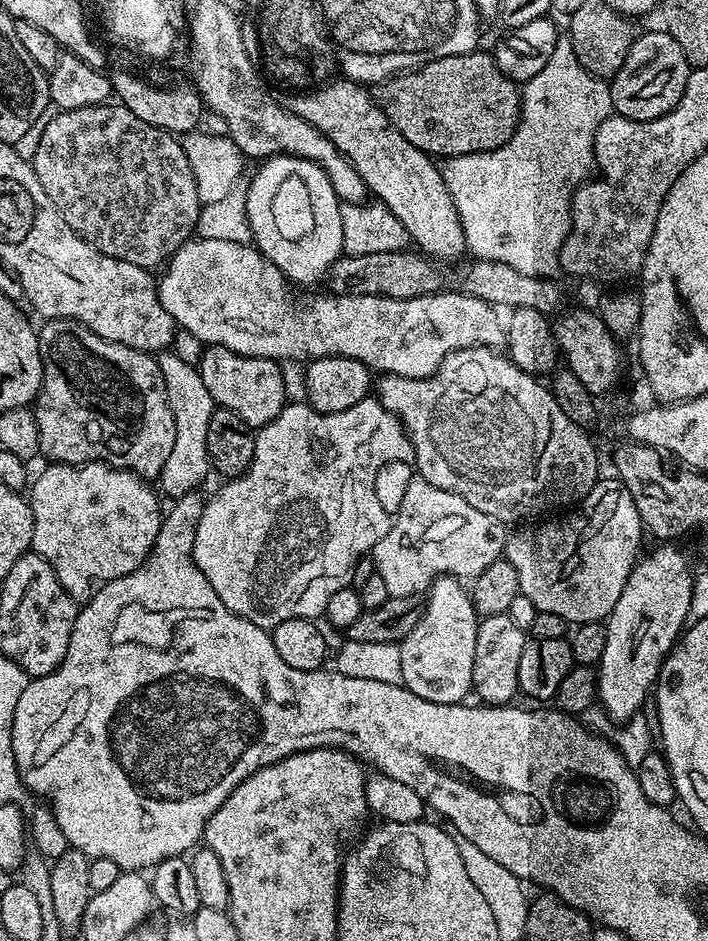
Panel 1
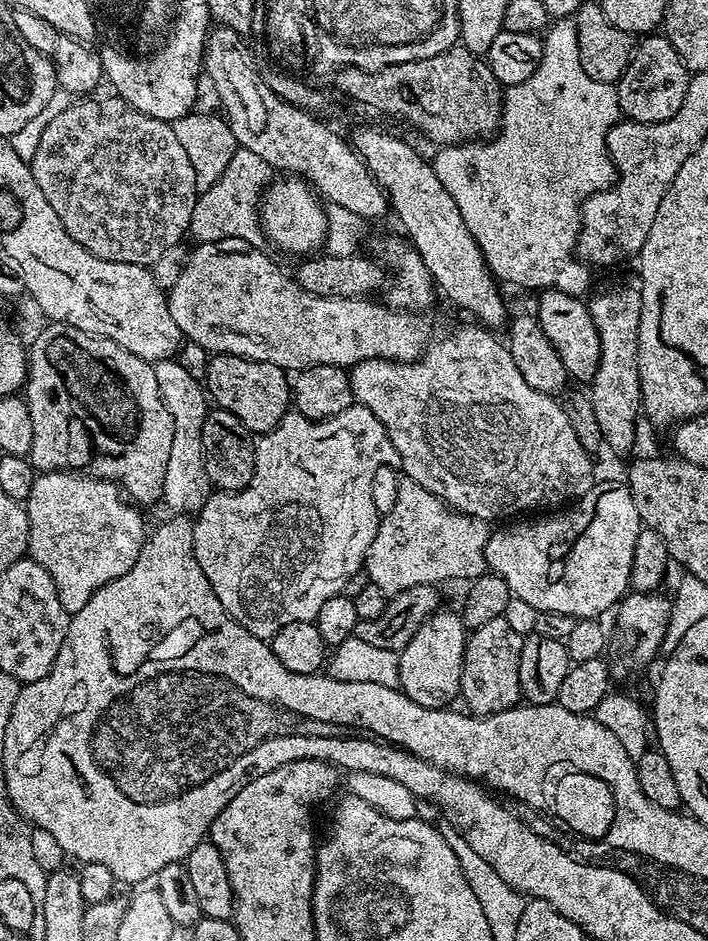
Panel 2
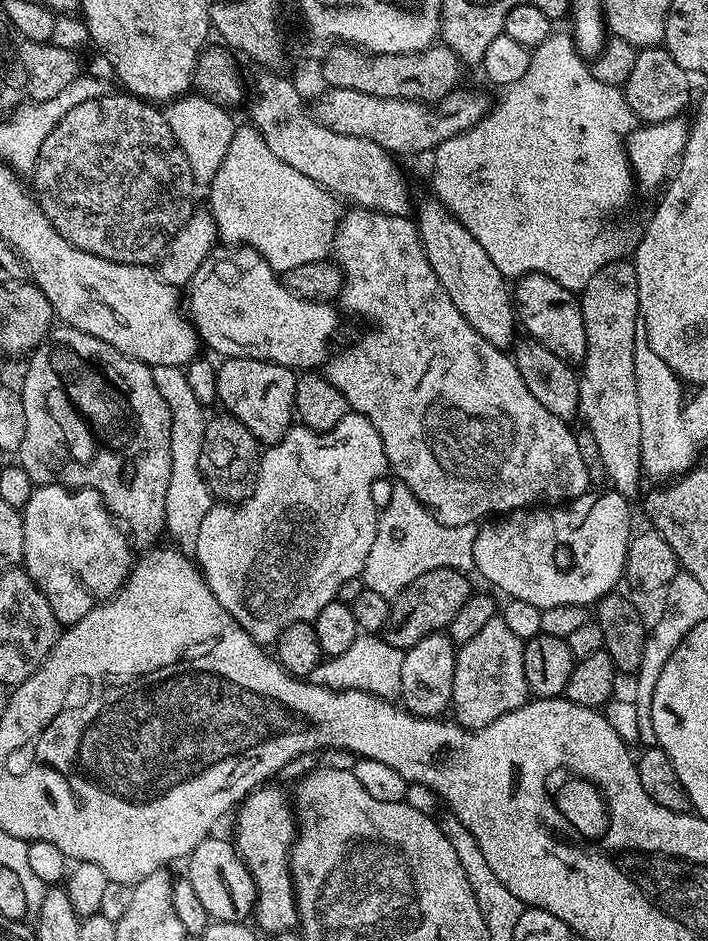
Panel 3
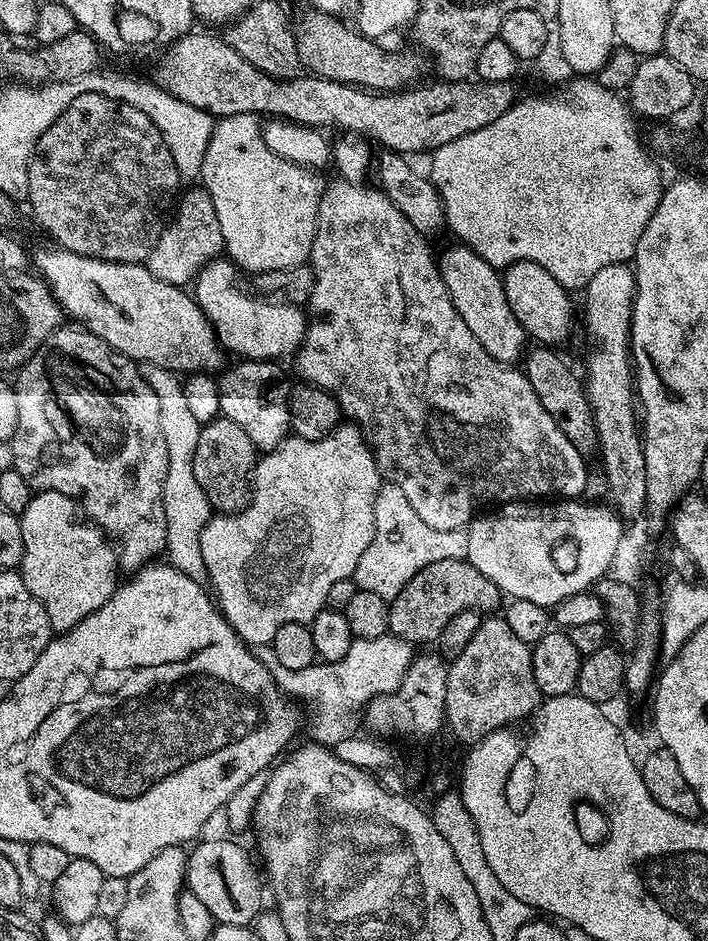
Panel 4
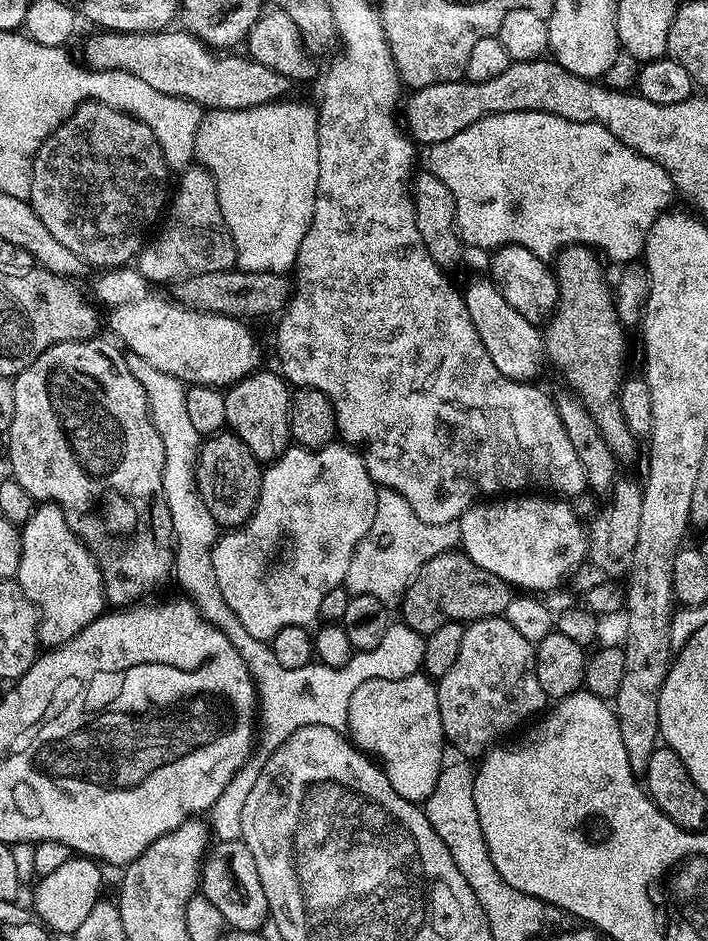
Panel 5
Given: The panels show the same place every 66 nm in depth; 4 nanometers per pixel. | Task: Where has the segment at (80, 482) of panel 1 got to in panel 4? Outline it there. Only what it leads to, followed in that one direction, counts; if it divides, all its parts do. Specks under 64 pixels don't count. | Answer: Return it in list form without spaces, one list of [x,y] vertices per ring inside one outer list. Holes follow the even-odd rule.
[[[36,492],[24,512],[19,513],[18,519],[24,543],[24,556],[20,559],[18,571],[26,582],[26,587],[30,589],[30,594],[34,594],[34,598],[38,598],[42,606],[46,606],[46,618],[50,618],[53,633],[70,631],[78,626],[78,622],[82,622],[82,618],[106,606],[118,587],[118,552],[113,541],[95,524],[82,519],[77,501],[73,497],[61,492]]]

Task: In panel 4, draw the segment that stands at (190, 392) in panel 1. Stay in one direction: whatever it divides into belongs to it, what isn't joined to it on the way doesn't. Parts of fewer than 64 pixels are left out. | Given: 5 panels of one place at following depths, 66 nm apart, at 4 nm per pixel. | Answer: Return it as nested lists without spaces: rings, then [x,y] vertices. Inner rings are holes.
[[[144,362],[139,365],[142,378],[158,394],[158,410],[162,418],[162,438],[166,438],[168,469],[164,483],[164,509],[166,510],[166,560],[173,568],[182,570],[186,578],[201,582],[207,581],[206,562],[202,562],[202,530],[212,519],[214,513],[208,505],[198,478],[194,478],[194,450],[198,450],[198,434],[202,425],[193,418],[186,402],[183,379],[177,373],[162,366]]]

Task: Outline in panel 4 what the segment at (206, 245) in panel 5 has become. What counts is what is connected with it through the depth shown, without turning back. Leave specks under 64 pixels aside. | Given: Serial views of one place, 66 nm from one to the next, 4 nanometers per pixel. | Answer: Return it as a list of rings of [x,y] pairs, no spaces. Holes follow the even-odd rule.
[[[202,186],[192,187],[196,188],[190,189],[189,192],[187,189],[179,197],[174,215],[169,219],[162,238],[158,238],[154,250],[146,261],[150,274],[154,274],[154,278],[162,278],[162,282],[181,286],[191,285],[208,262],[217,259],[225,249],[213,200]]]

